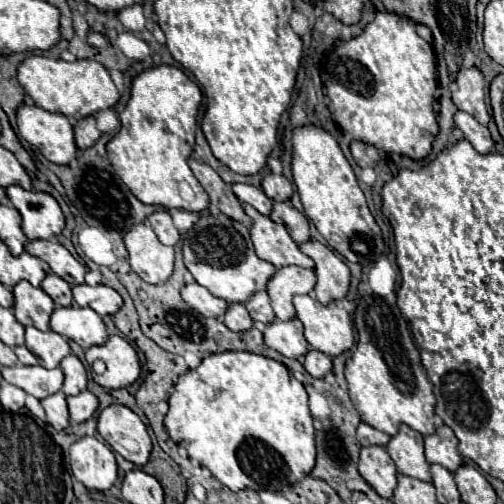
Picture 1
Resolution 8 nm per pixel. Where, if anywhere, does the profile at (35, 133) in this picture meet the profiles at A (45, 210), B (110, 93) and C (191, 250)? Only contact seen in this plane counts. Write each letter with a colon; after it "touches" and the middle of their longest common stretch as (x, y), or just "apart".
A: apart
B: touches (55, 113)
C: apart

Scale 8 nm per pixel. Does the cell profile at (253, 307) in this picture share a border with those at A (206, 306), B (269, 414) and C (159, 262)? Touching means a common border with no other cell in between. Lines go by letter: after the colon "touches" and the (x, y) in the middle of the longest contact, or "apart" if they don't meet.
A: apart
B: apart
C: apart

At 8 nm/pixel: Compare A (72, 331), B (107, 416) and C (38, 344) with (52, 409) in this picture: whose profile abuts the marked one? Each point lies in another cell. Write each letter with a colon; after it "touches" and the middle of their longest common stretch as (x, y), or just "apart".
A: apart
B: apart
C: apart

